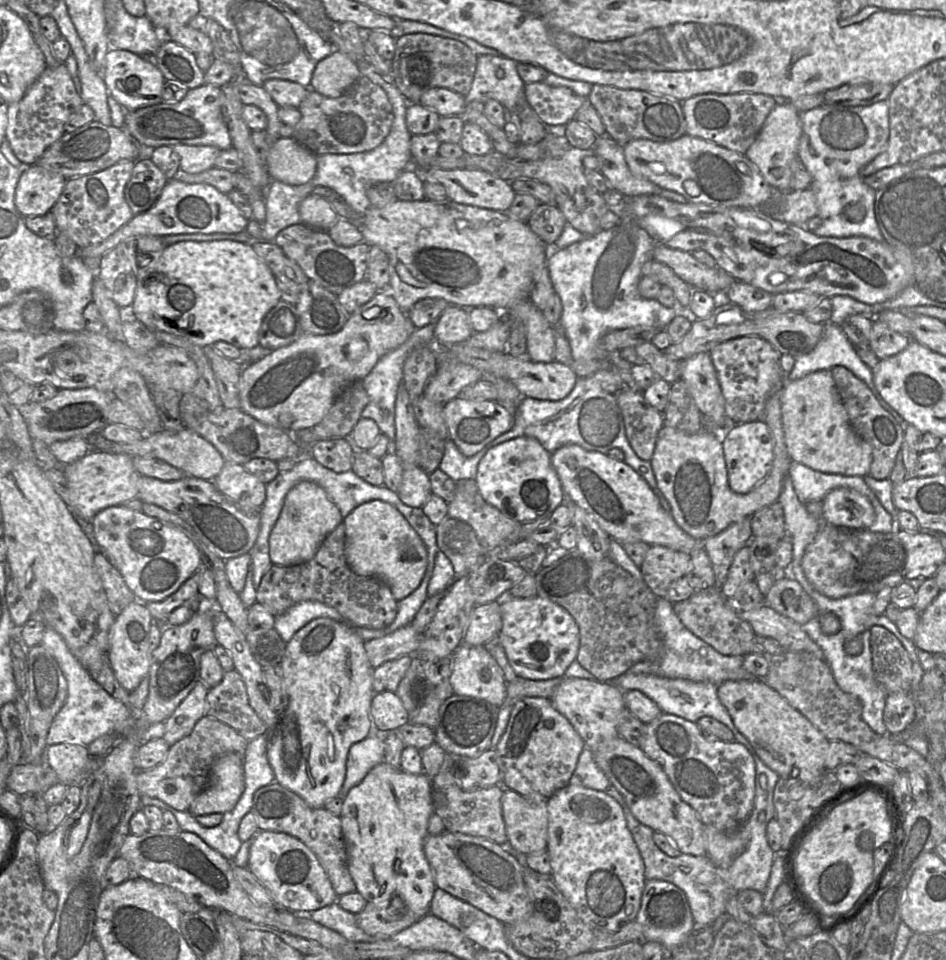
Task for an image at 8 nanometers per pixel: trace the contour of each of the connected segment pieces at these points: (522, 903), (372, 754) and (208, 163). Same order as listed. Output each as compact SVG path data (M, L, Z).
M444 831L439 835L427 835L424 853L437 888L473 905L504 925L522 919L530 911L531 902L523 878L525 864L506 846L485 837Z
M372 721L370 736L354 743L349 749L346 776L337 797L344 800L349 791L357 786L375 766L384 762L384 754L384 736L377 732Z
M177 144L171 147L179 157L180 170L190 174L215 167L220 149L214 146Z

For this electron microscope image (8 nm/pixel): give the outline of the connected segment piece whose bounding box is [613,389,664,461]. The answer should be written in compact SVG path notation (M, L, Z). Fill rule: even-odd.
M619 391L613 394L622 412L629 444L642 460L652 458L658 433L664 426L663 414L644 398L643 391Z

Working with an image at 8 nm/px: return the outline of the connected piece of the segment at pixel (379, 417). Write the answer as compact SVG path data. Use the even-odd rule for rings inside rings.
M431 322L422 328L417 328L406 342L385 354L379 359L372 370L361 380L369 402L361 413L361 418L369 418L376 422L381 433L391 441L395 438L395 402L398 387L402 383L403 365L409 353L415 348L434 343L435 322Z

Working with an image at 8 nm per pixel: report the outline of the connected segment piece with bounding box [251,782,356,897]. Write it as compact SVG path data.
M278 782L257 790L251 810L259 831L286 833L302 841L318 858L338 897L356 891L356 885L347 866L347 848L339 816L323 808L310 807L299 795Z

